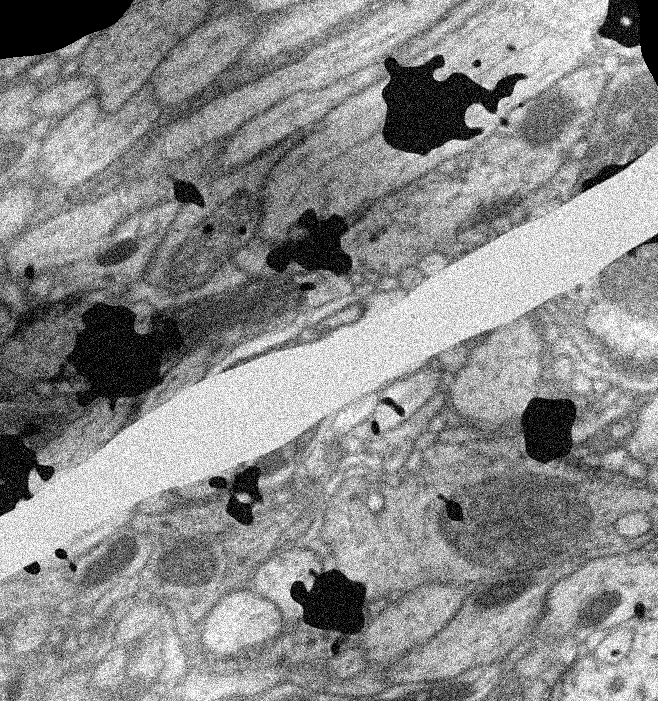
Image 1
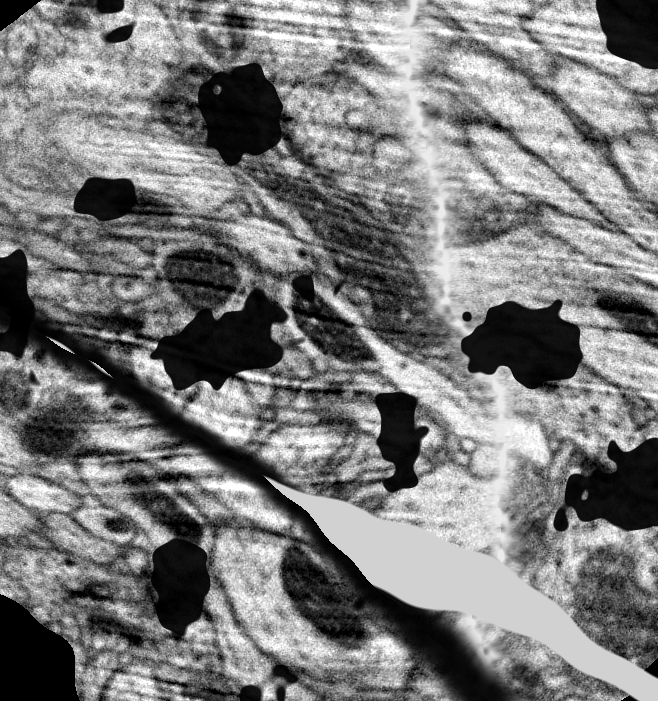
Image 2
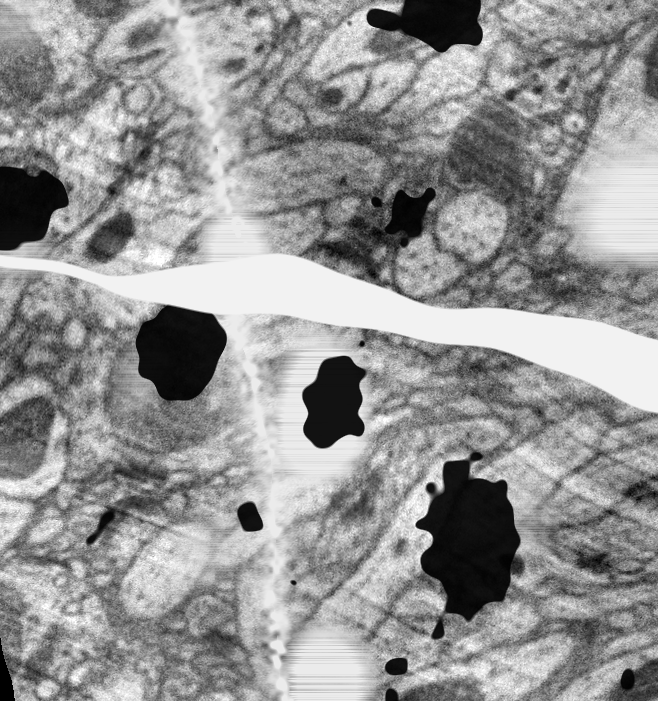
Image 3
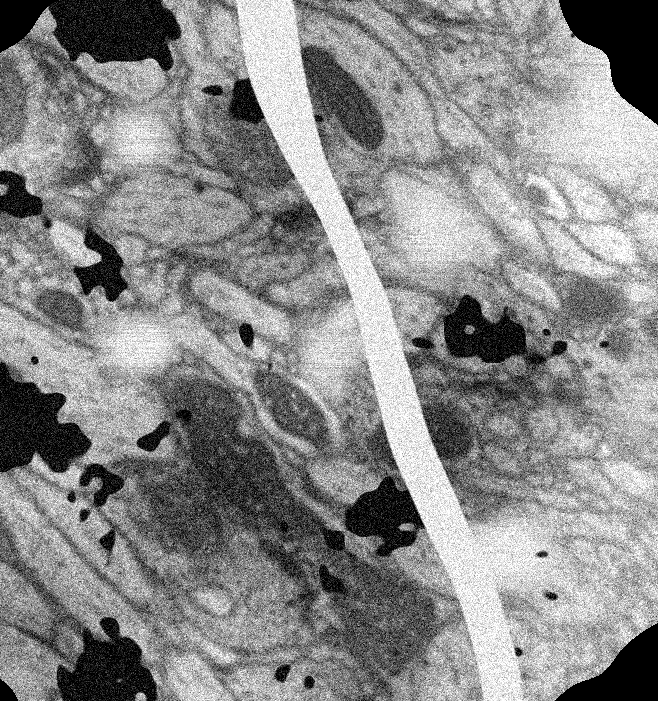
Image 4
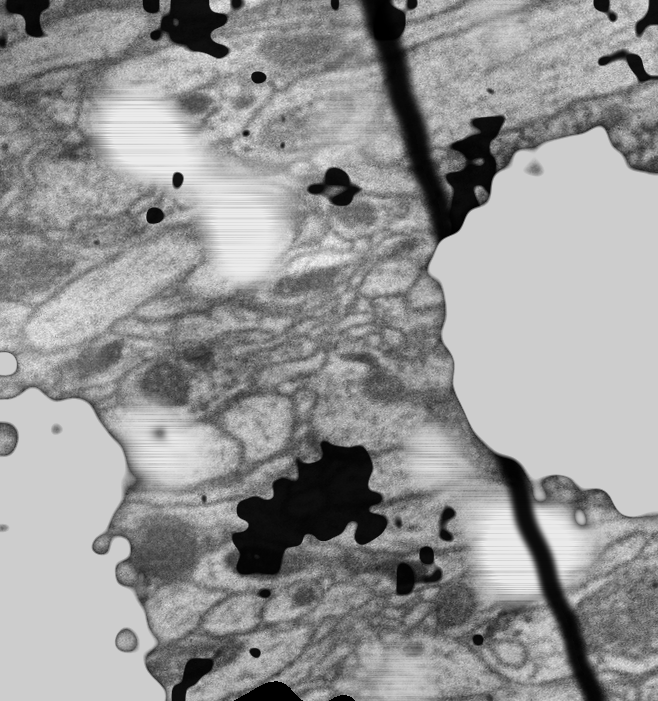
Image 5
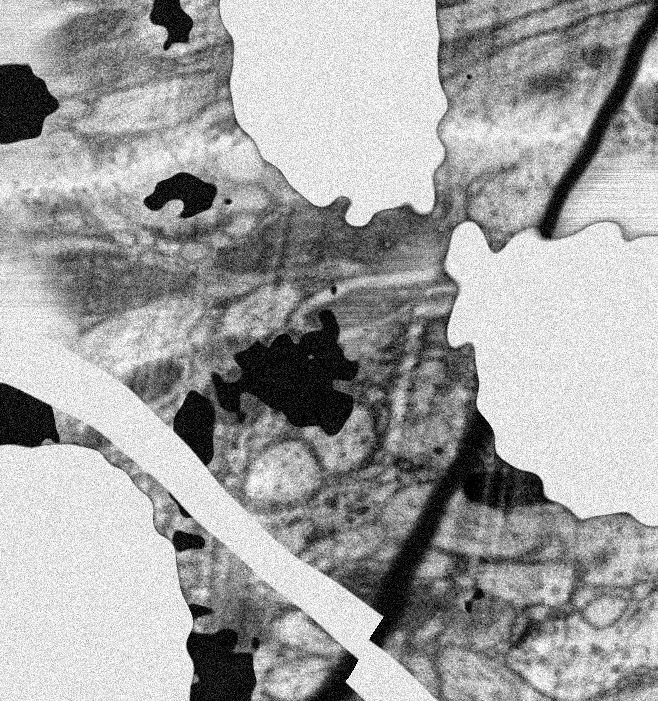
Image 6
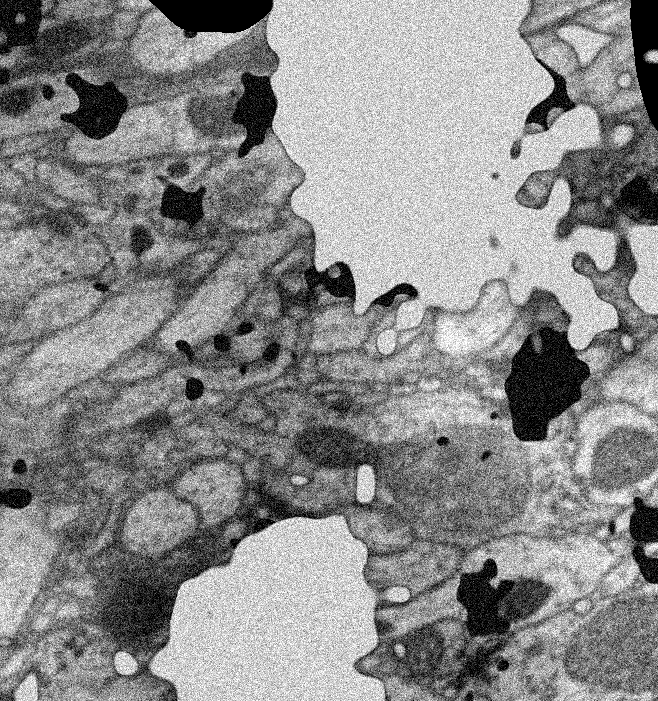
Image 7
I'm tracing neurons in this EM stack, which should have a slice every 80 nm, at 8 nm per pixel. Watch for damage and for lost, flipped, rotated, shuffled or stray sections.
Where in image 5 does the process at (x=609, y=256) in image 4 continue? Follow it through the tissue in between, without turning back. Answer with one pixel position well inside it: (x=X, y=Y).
(x=242, y=613)

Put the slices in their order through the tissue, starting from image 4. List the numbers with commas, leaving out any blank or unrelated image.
4, 2, 6, 1, 5, 7, 3

